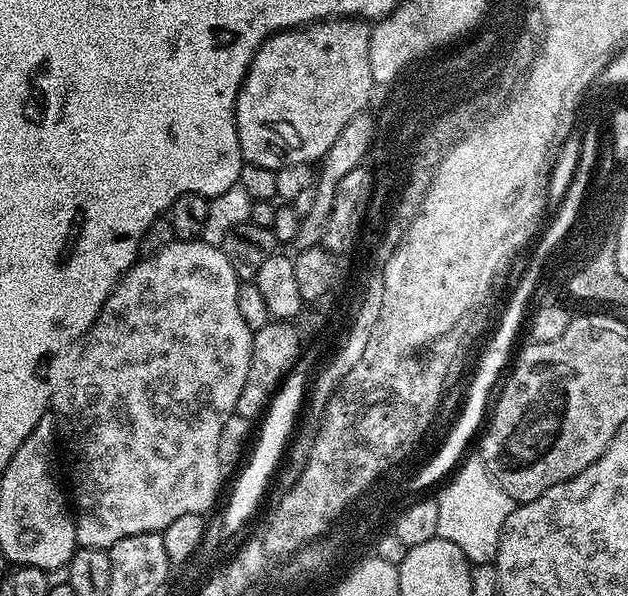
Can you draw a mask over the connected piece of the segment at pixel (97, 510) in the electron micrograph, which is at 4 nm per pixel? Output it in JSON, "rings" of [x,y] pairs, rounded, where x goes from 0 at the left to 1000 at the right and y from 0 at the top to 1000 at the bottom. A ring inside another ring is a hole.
{"rings":[[[280,399],[274,409],[263,413],[245,430],[228,430],[217,436],[204,456],[196,458],[188,480],[170,495],[161,527],[139,555],[124,586],[126,606],[121,607],[119,619],[113,626],[108,622],[96,636],[94,646],[81,663],[78,680],[80,690],[91,700],[97,745],[100,738],[107,772],[113,777],[110,832],[119,857],[119,911],[124,918],[174,923],[182,913],[193,909],[193,903],[232,893],[258,893],[263,883],[269,883],[269,876],[288,869],[288,862],[334,861],[334,852],[341,849],[342,837],[349,832],[349,817],[354,815],[358,797],[357,782],[346,768],[352,721],[363,701],[374,696],[377,668],[384,668],[384,648],[390,648],[390,634],[396,634],[403,559],[396,547],[390,547],[384,534],[384,518],[377,513],[377,487],[382,475],[371,446],[365,443],[349,413],[328,409],[320,399],[309,403]]]}

